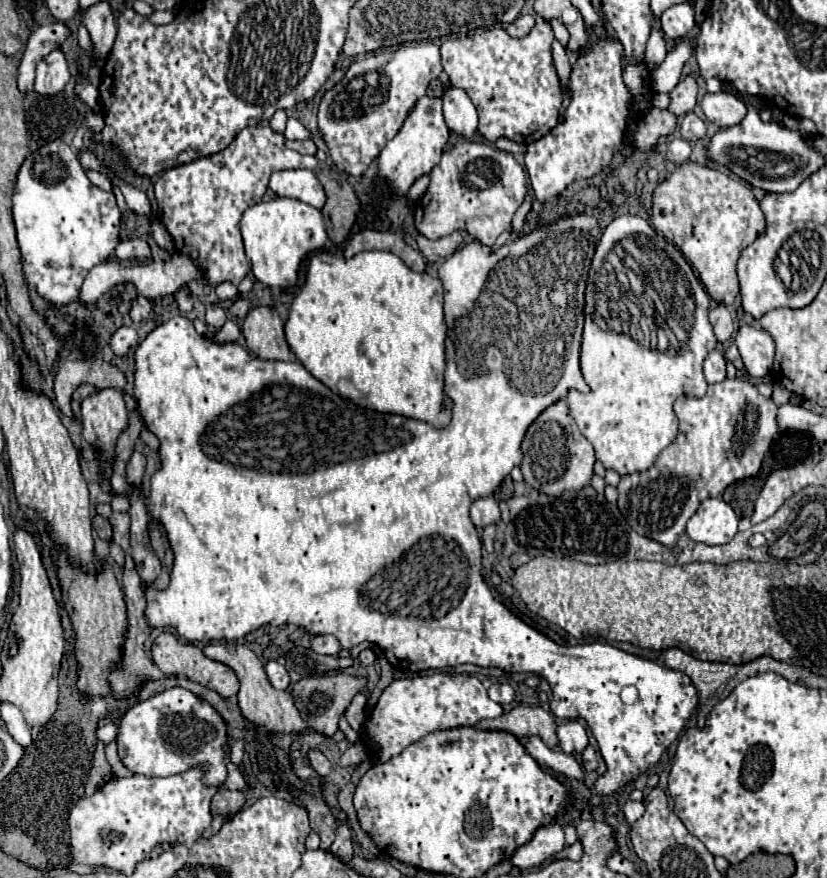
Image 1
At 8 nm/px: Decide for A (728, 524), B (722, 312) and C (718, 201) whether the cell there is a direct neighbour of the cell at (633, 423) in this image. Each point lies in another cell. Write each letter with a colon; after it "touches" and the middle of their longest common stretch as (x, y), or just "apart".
A: apart
B: touches (714, 334)
C: touches (682, 255)

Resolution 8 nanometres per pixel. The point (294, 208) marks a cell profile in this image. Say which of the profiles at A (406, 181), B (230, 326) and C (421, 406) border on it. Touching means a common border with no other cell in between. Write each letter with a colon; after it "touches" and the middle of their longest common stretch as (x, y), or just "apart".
A: apart
B: apart
C: touches (313, 253)

